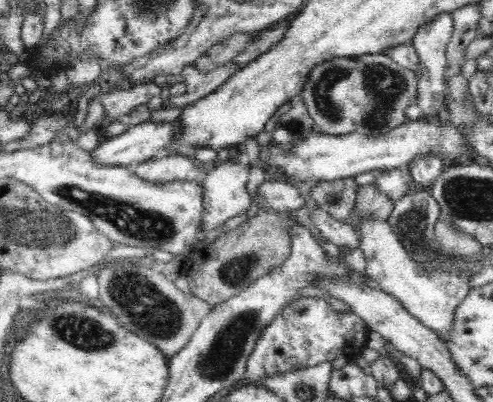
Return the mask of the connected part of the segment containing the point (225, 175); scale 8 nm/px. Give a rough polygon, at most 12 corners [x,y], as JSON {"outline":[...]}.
{"outline":[[244,157],[202,175],[200,230],[247,213]]}

